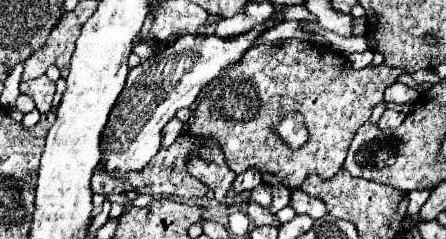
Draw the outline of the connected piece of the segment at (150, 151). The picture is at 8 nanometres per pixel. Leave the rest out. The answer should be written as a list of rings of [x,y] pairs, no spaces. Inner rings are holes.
[[[258,26],[230,40],[220,40],[214,34],[206,38],[182,36],[158,56],[132,68],[102,132],[100,148],[104,172],[114,178],[124,178],[128,172],[142,170],[160,150],[160,132],[166,122],[174,118],[174,112],[180,108],[190,108],[202,86],[216,78],[222,68],[236,64],[252,46],[252,40],[266,28],[270,26]],[[136,118],[140,118],[140,124],[136,124]]]

